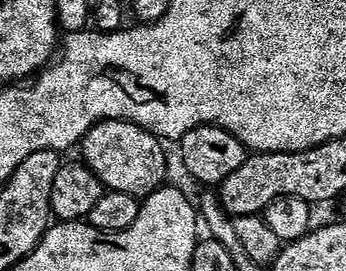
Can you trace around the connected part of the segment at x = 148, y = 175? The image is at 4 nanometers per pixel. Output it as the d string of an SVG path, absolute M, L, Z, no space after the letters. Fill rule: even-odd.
M108 118L94 124L80 142L79 157L85 166L98 176L105 191L113 194L147 196L165 185L168 158L164 155L165 143L155 138L149 130L123 118Z

